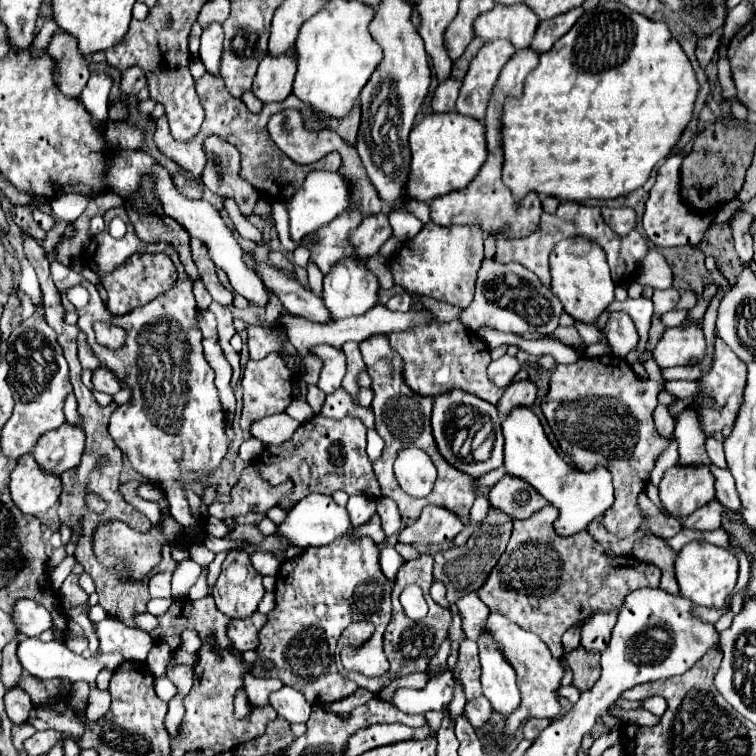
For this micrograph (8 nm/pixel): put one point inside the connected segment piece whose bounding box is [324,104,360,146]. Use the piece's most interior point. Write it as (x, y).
(347, 127)

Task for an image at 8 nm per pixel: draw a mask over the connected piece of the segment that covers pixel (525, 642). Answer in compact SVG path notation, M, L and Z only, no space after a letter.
M490 612L488 616L488 622L486 622L486 630L492 634L494 642L498 644L502 656L510 662L510 666L516 670L516 684L520 688L520 694L522 694L522 704L518 708L518 712L514 712L508 720L506 720L506 726L504 726L504 736L512 736L518 726L530 718L530 716L536 716L536 718L550 718L554 720L560 712L560 704L558 704L558 696L556 696L556 688L560 686L560 678L564 674L562 670L562 664L560 660L556 660L548 646L534 634L534 632L528 632L528 630L522 630L516 622L512 622L508 616L504 614L496 614L496 612Z

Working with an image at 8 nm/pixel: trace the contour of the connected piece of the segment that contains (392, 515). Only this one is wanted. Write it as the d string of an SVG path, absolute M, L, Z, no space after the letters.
M386 497L377 498L376 511L380 516L386 537L398 533L401 528L402 517L396 503Z

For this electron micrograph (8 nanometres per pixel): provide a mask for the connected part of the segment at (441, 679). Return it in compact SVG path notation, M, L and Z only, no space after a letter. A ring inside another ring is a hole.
M450 672L436 676L422 690L398 688L392 696L392 706L410 714L426 714L430 710L442 712L454 698L454 678Z

